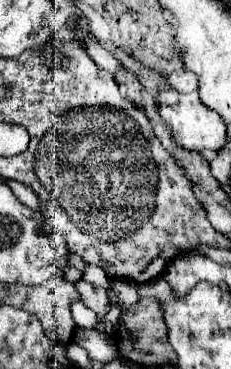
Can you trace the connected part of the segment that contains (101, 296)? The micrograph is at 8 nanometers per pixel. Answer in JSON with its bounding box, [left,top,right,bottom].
[74,280,108,316]

